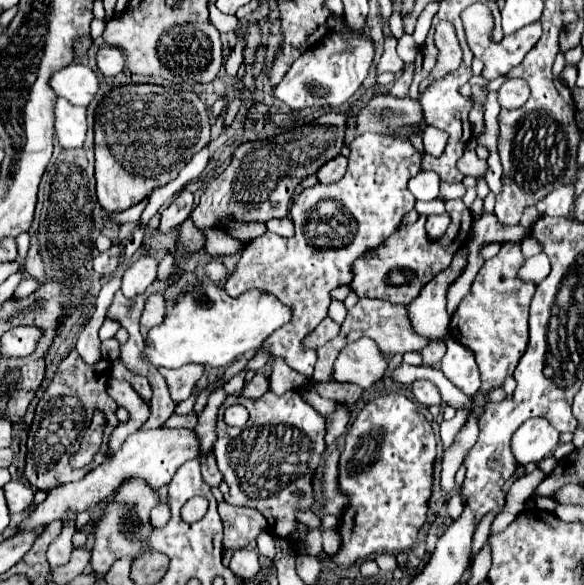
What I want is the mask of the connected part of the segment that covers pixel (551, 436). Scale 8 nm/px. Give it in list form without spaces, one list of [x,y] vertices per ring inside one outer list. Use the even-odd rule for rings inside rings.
[[[542,417],[528,419],[512,437],[512,451],[520,465],[530,461],[538,463],[544,457],[552,455],[558,447],[560,433]]]

